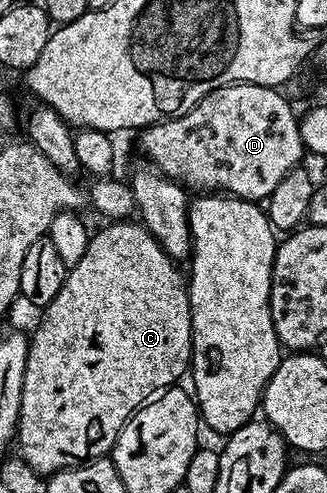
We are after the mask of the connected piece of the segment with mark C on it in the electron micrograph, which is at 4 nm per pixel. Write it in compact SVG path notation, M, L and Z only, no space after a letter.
M110 221L97 232L91 234L88 249L84 249L84 257L76 261L76 265L66 273L64 285L60 285L60 293L52 297L52 301L41 312L42 320L38 323L34 335L29 336L30 348L28 361L24 365L24 393L18 418L18 434L16 447L22 450L22 459L41 477L55 475L69 467L79 467L81 463L90 463L93 459L109 456L114 449L114 442L122 432L122 426L131 415L151 397L163 392L167 387L177 384L182 374L187 374L190 367L190 292L187 280L178 272L179 264L164 253L164 249L154 240L138 221Z

